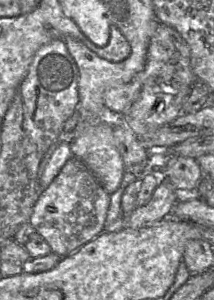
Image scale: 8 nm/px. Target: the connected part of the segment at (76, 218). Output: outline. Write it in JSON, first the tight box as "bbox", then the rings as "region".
{"bbox":[29,158,110,257],"region":[[[70,158],[51,182],[41,191],[29,223],[49,244],[51,252],[65,257],[104,231],[110,195],[92,172],[78,158]]]}

